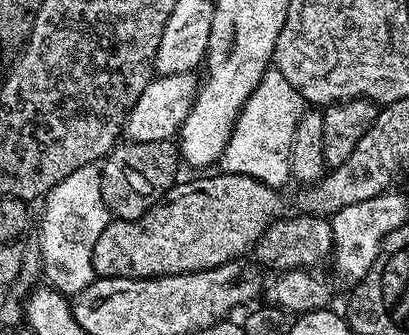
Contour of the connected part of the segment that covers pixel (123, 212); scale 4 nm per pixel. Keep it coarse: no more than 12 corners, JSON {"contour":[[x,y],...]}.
{"contour":[[163,140],[118,143],[100,165],[110,217],[139,219],[178,179]]}

